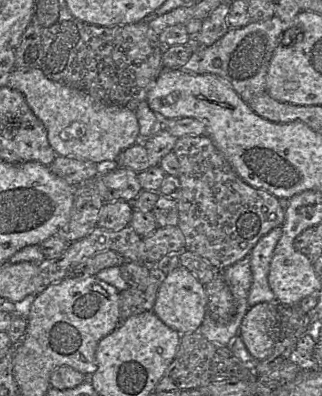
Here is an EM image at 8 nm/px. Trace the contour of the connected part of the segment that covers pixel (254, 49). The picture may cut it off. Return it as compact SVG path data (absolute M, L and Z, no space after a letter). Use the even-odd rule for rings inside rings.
M277 16L260 21L250 22L245 27L230 28L228 32L211 46L193 52L180 70L191 74L214 74L227 80L237 94L249 102L267 93L266 76L274 50L283 44L284 32L294 27L294 21L283 21Z

